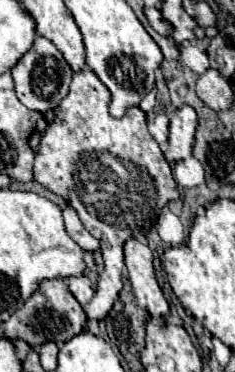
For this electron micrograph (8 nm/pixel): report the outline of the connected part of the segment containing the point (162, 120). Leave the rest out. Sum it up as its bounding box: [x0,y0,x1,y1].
[149,114,169,144]

